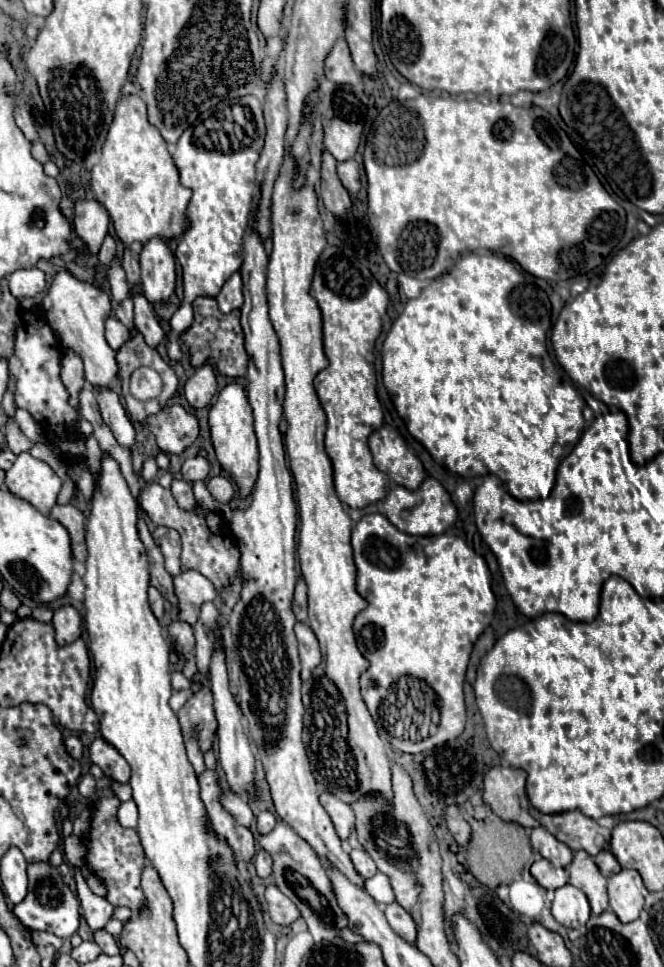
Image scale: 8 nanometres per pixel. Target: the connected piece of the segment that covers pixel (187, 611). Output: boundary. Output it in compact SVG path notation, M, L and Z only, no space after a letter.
M185 569L173 579L175 593L179 599L179 615L187 623L197 621L197 613L201 603L213 601L217 597L215 587L207 577L203 577L199 571L189 571Z

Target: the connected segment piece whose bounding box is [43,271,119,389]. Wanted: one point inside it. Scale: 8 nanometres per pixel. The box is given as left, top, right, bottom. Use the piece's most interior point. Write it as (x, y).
(76, 311)

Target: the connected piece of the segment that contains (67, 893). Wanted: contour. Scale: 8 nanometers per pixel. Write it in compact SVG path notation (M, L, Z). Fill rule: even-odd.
M31 863L27 867L29 873L29 893L19 903L13 913L19 917L19 921L31 929L31 931L47 931L61 939L69 939L79 929L79 901L71 893L71 889L63 883L59 869L51 867L49 863Z

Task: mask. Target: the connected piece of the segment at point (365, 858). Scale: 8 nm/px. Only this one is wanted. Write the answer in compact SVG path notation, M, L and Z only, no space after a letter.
M353 849L351 851L351 861L353 861L355 869L359 871L359 875L363 879L371 879L377 873L377 865L375 865L375 861L369 857L369 853L365 849Z

